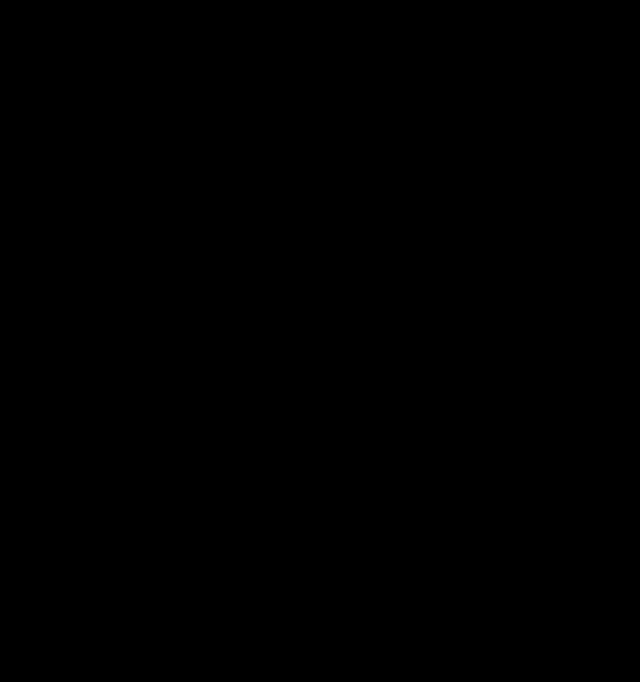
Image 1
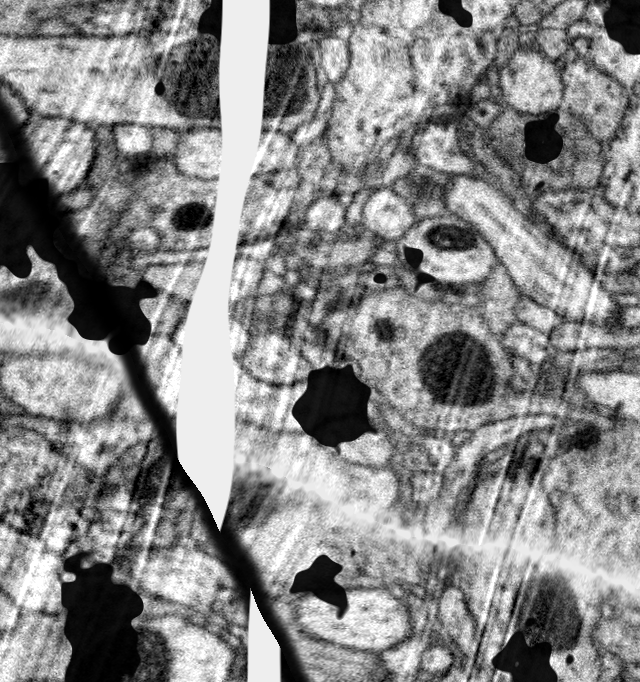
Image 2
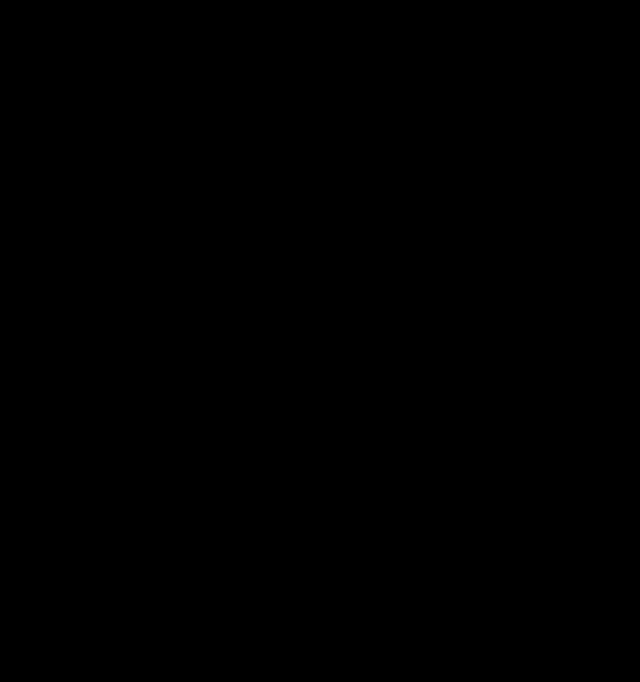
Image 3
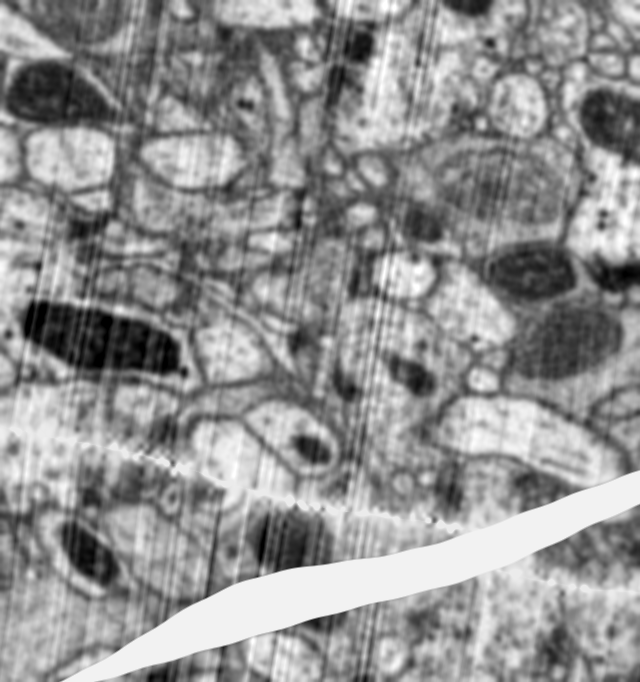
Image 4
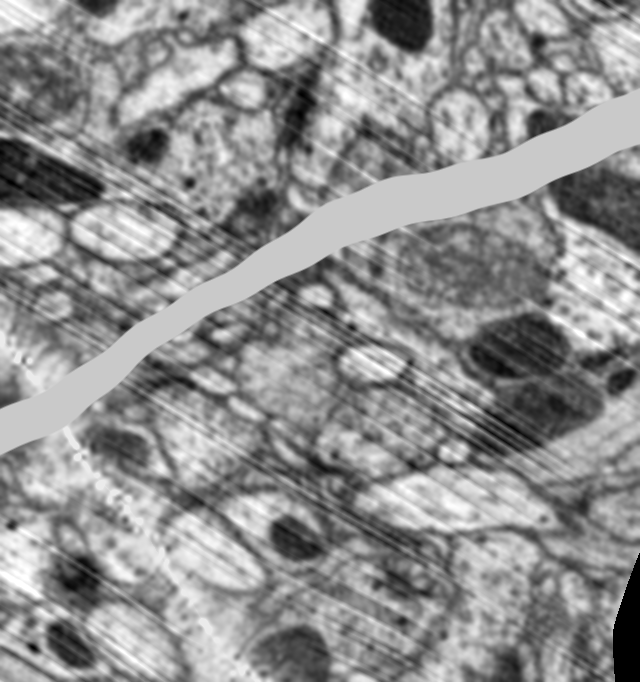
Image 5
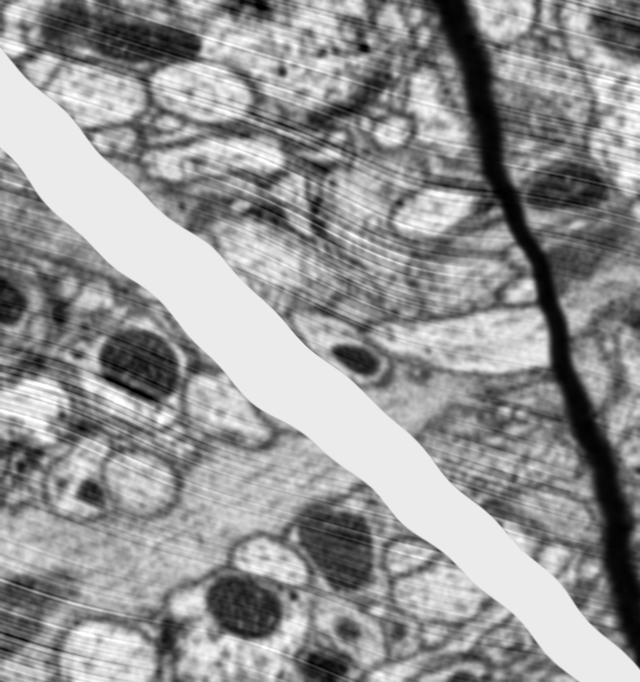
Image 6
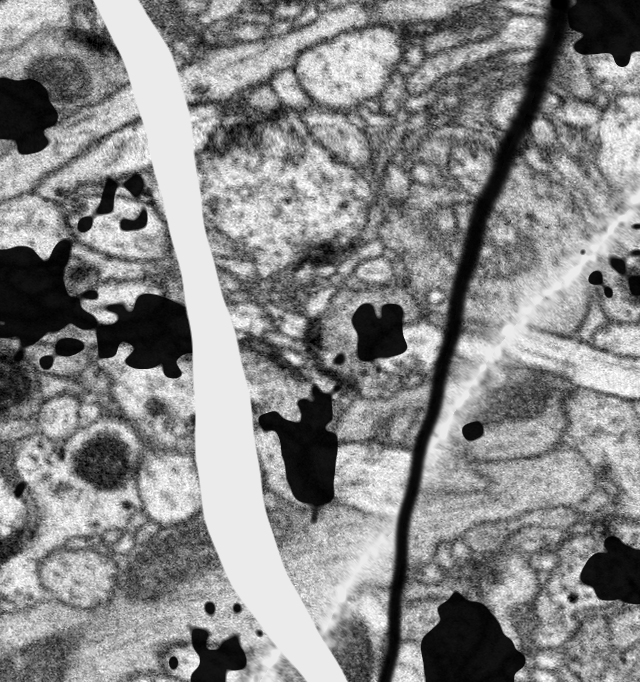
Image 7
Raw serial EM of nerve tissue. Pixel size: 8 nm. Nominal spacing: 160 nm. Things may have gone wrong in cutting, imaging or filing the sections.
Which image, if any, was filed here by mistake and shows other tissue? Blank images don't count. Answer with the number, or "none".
none

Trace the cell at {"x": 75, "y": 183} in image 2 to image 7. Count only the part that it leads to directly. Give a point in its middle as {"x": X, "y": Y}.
{"x": 30, "y": 232}

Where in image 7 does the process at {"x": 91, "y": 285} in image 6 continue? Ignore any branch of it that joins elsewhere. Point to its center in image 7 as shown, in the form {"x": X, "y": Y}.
{"x": 58, "y": 417}

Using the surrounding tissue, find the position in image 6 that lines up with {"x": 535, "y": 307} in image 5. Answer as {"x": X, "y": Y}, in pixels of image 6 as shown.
{"x": 582, "y": 152}

